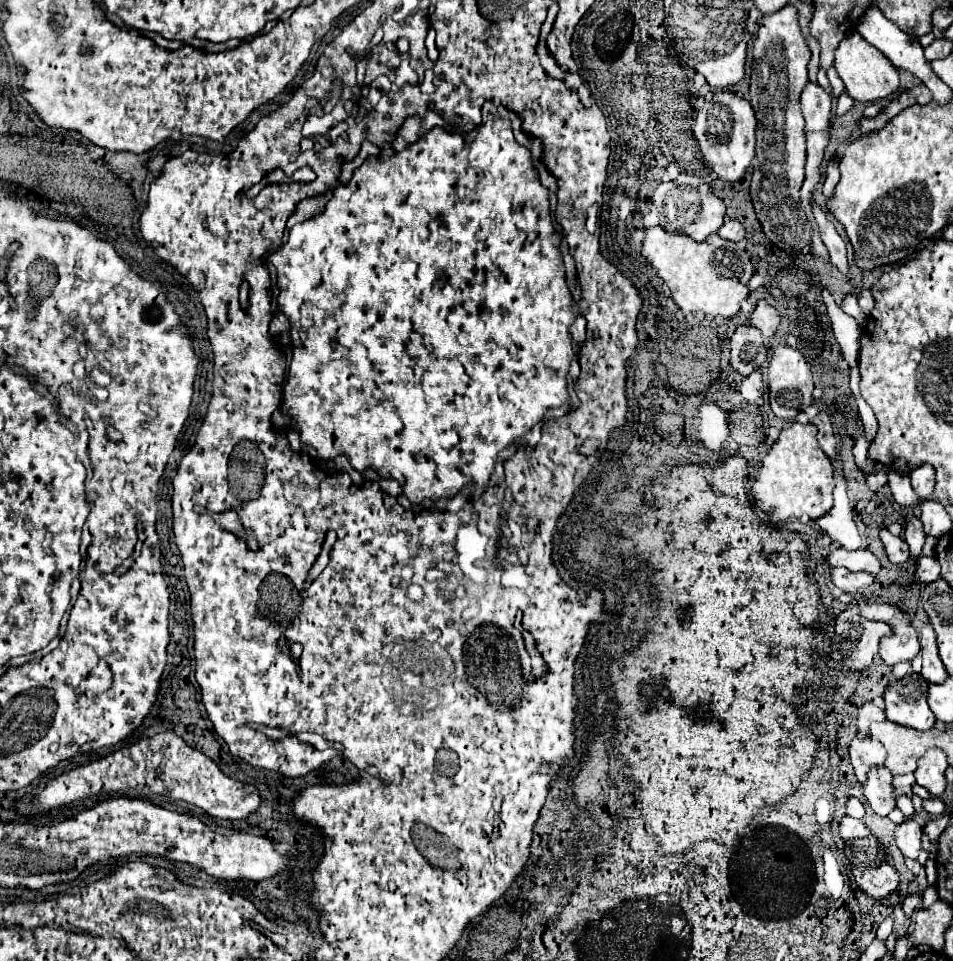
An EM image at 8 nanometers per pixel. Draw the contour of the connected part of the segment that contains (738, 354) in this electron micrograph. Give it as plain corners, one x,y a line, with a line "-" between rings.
738,325
728,337
728,357
732,357
732,367
742,376
760,369
768,361
768,351
770,349
764,343
760,331
752,325

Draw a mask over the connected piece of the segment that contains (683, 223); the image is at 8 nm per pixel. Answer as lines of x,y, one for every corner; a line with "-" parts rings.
680,173
674,181
660,183
652,195
652,201
660,213
660,225
668,233
684,233
690,235
694,241
704,241
710,233
716,233
726,217
726,205
720,197
716,197
714,189
702,177
688,173

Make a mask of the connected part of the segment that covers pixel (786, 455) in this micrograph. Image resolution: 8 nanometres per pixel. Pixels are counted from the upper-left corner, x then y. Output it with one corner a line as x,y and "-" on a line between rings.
794,421
780,431
778,441
762,459
760,469
764,469
764,513
772,515
772,521
784,523
788,519
800,519
802,515
818,519
832,509
834,467
820,449
816,433
816,425
802,425

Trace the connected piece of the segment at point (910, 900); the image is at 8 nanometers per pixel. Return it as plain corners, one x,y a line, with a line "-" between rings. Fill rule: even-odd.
918,894
908,895
906,899
904,899
904,903
902,903
902,911
904,911
908,917
912,915
914,909
920,909
922,907
922,899
-
914,899
916,899
916,901
914,901

